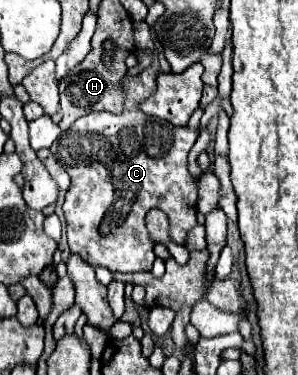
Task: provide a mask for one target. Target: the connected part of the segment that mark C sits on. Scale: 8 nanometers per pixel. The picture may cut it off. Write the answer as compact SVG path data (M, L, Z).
M158 59L136 77L124 77L124 111L120 115L106 111L92 111L86 117L76 119L76 123L58 137L56 153L64 169L68 171L72 183L64 199L64 217L66 217L66 235L72 253L78 253L88 265L100 265L116 273L134 273L150 271L154 263L154 243L146 229L146 213L150 209L162 207L168 215L170 239L174 243L184 243L188 231L196 225L196 199L198 199L198 181L188 173L186 157L192 149L198 133L188 127L174 127L172 123L156 117L148 117L138 109L138 103L148 99L156 91Z

